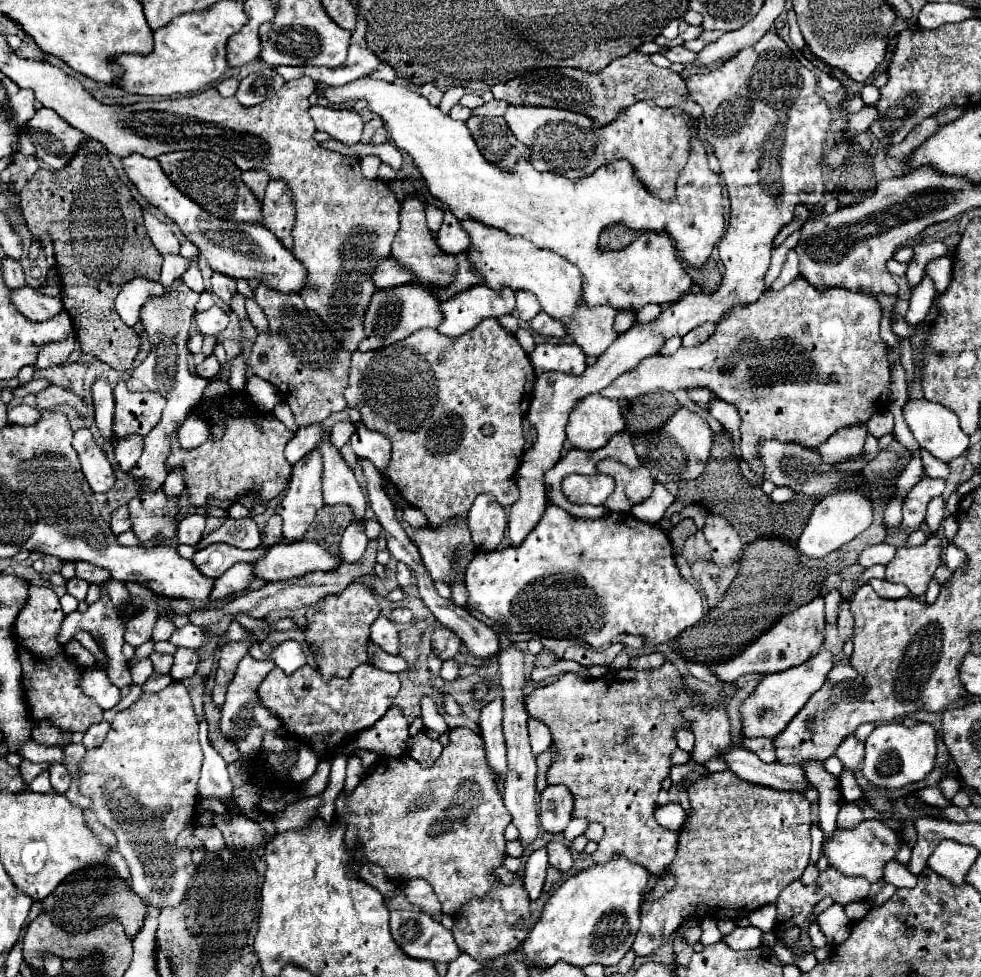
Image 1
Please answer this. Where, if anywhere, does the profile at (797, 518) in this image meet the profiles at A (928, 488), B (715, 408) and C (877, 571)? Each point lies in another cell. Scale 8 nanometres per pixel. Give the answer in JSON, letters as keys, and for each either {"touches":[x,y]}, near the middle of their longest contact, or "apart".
{"A":"apart","B":{"touches":[733,443]},"C":"apart"}

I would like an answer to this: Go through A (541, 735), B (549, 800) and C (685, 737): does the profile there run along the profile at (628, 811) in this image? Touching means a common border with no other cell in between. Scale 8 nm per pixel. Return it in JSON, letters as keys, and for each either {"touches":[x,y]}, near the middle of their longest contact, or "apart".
{"A":{"touches":[546,726]},"B":{"touches":[570,792]},"C":{"touches":[676,737]}}

